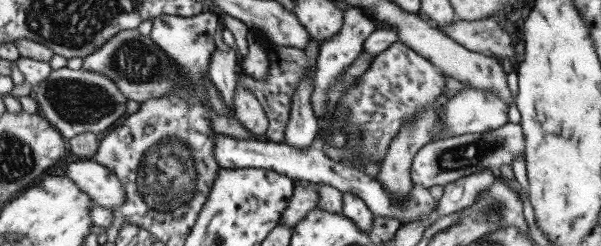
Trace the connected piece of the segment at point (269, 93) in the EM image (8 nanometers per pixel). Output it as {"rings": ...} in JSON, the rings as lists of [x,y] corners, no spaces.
{"rings":[[[249,27],[249,30],[256,33],[259,43],[264,47],[264,52],[267,52],[270,64],[263,81],[257,81],[248,74],[241,73],[237,78],[237,84],[241,84],[245,89],[248,89],[263,108],[268,121],[267,129],[264,131],[266,139],[275,143],[284,143],[283,130],[289,117],[290,99],[302,75],[306,74],[308,70],[308,59],[306,59],[302,49],[275,45],[267,39],[267,36],[260,29]]]}

